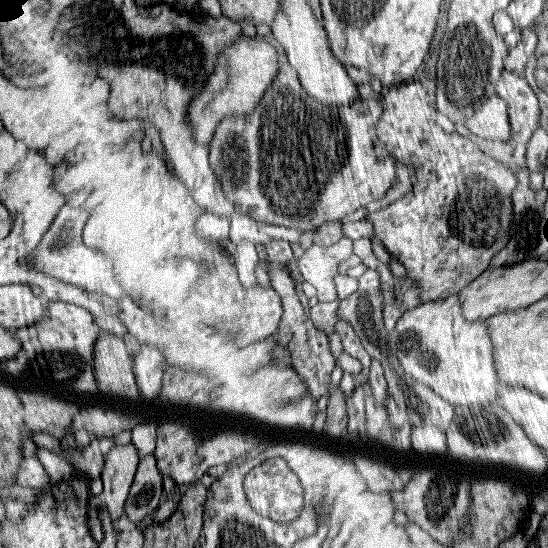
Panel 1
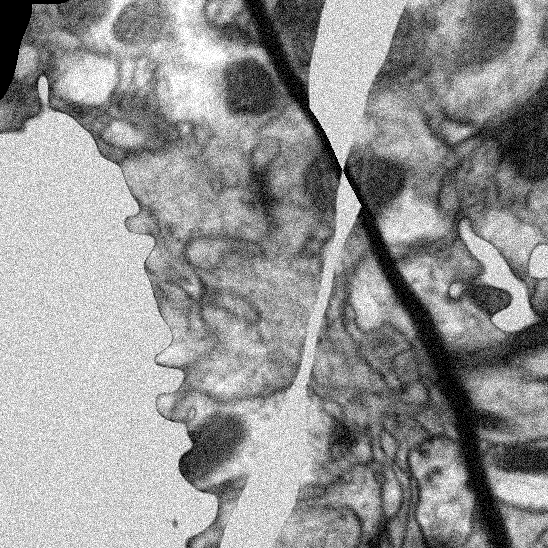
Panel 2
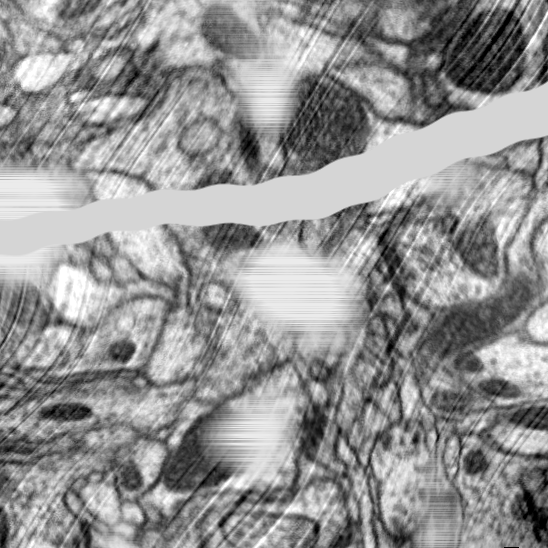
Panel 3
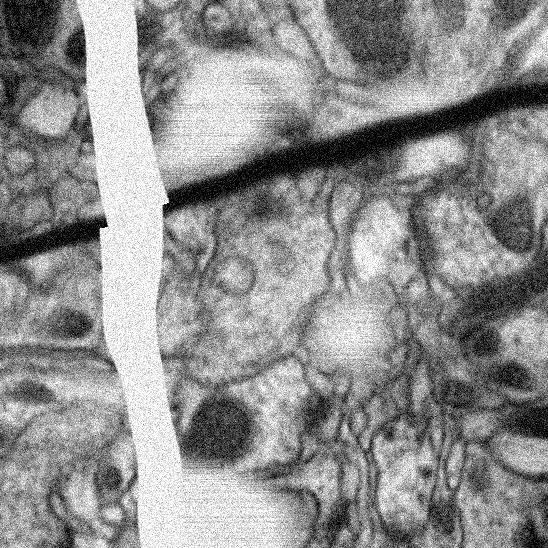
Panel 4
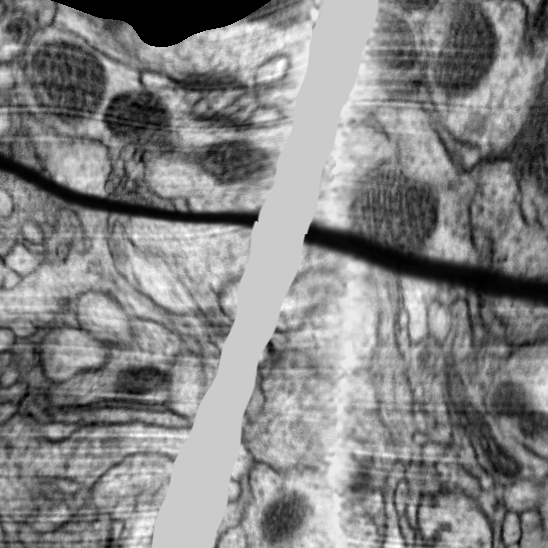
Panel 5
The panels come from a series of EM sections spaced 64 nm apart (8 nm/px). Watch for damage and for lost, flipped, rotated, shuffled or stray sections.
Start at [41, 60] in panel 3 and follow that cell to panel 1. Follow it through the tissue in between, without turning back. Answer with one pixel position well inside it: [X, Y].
[39, 116]

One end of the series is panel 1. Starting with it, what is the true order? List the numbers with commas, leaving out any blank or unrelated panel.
1, 5, 2, 4, 3

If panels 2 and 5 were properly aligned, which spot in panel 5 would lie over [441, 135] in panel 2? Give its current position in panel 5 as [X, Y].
[457, 159]

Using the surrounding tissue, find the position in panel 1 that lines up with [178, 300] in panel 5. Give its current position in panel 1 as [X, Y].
[116, 286]

